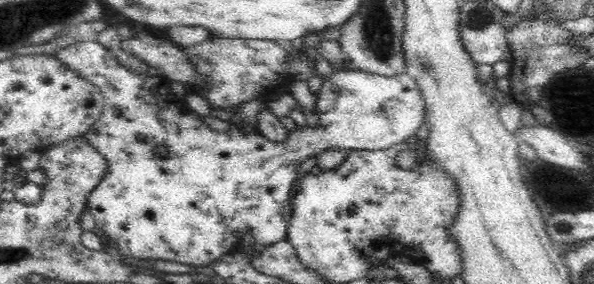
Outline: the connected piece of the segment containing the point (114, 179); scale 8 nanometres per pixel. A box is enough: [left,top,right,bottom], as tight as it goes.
[56,41,426,266]

